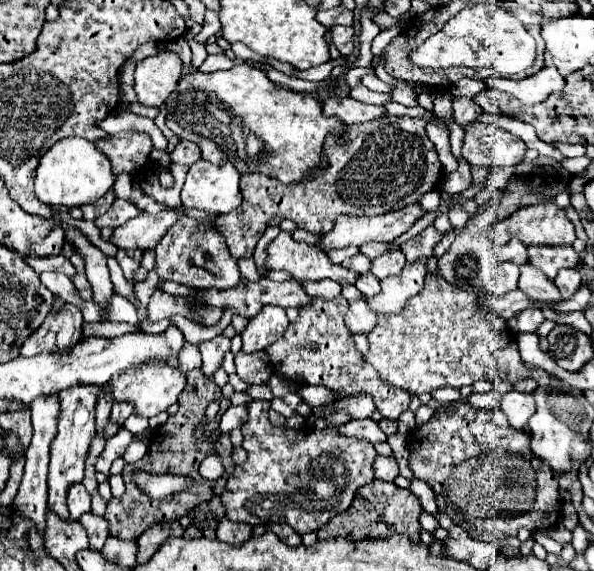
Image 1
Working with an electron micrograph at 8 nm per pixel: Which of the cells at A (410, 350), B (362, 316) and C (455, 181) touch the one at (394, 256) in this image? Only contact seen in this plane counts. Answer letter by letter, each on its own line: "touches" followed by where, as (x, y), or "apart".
A: apart
B: apart
C: apart

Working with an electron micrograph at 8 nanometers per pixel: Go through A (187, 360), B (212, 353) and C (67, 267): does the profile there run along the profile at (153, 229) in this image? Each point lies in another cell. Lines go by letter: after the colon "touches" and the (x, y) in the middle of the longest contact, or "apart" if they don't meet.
A: apart
B: apart
C: apart

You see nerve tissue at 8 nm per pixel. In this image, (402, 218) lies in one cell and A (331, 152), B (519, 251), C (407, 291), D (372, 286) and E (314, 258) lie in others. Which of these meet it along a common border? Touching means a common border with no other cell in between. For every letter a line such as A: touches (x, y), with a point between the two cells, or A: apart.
A: touches (366, 215)
B: apart
C: apart
D: apart
E: touches (319, 249)

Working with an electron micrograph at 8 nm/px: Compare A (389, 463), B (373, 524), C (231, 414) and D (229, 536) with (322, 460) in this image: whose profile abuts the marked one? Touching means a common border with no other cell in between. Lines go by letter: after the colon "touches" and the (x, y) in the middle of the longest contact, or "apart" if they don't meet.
A: touches (373, 466)
B: touches (348, 507)
C: touches (247, 415)
D: touches (238, 521)

